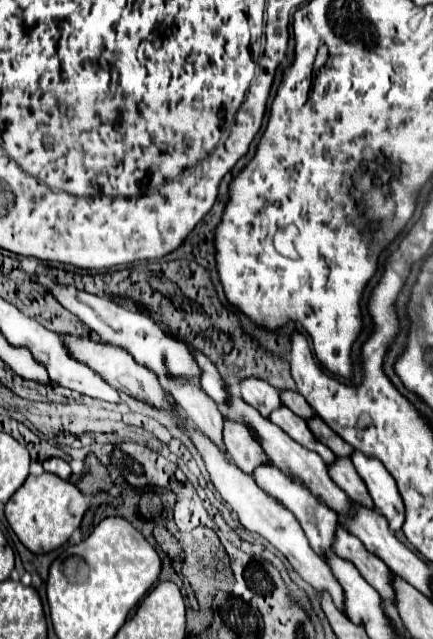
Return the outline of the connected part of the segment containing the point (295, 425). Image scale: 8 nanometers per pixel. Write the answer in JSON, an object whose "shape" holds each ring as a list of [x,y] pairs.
{"shape":[[[281,407],[281,409],[273,411],[273,413],[269,415],[269,419],[271,419],[275,425],[279,425],[279,427],[281,427],[291,439],[295,439],[299,445],[303,445],[303,447],[307,447],[307,449],[311,449],[311,451],[317,451],[327,465],[331,465],[331,463],[337,459],[331,449],[327,449],[323,443],[319,443],[319,441],[315,439],[315,435],[311,435],[307,423],[305,423],[303,419],[299,419],[299,417],[297,417],[293,411],[289,411],[287,407]]]}

